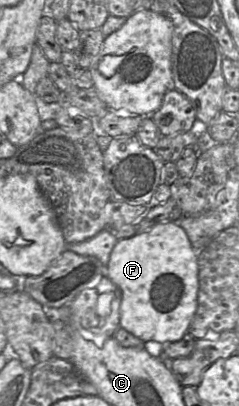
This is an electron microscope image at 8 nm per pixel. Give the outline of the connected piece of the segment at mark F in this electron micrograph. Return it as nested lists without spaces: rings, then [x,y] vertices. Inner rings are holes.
[[[158,223],[145,232],[118,240],[106,265],[106,277],[121,291],[120,327],[145,343],[162,345],[178,341],[188,332],[198,305],[198,255],[177,223]]]

